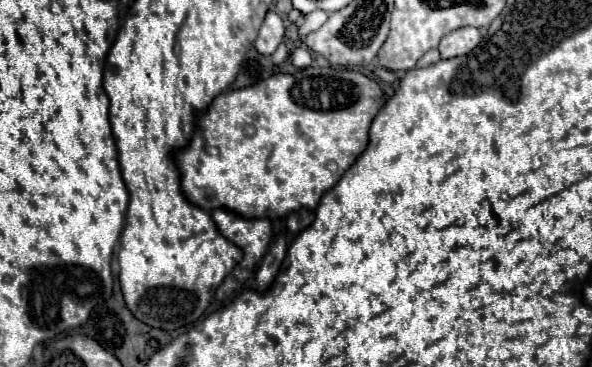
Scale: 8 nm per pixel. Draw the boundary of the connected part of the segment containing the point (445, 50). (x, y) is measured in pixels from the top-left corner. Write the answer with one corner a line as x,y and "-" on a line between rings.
461,27
461,29
455,29
443,37
443,41
439,43
439,53
441,53
441,59
453,59
459,55
467,55
479,43
481,43
479,29

